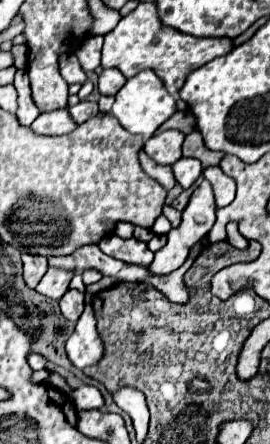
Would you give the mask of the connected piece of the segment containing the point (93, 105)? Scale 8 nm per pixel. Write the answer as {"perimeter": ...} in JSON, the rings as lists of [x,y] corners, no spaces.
{"perimeter":[[[81,100],[79,104],[69,106],[67,110],[69,110],[69,114],[71,114],[71,118],[73,118],[75,124],[83,124],[91,116],[97,116],[97,112],[99,112],[97,110],[97,102],[89,102],[89,100]]]}

